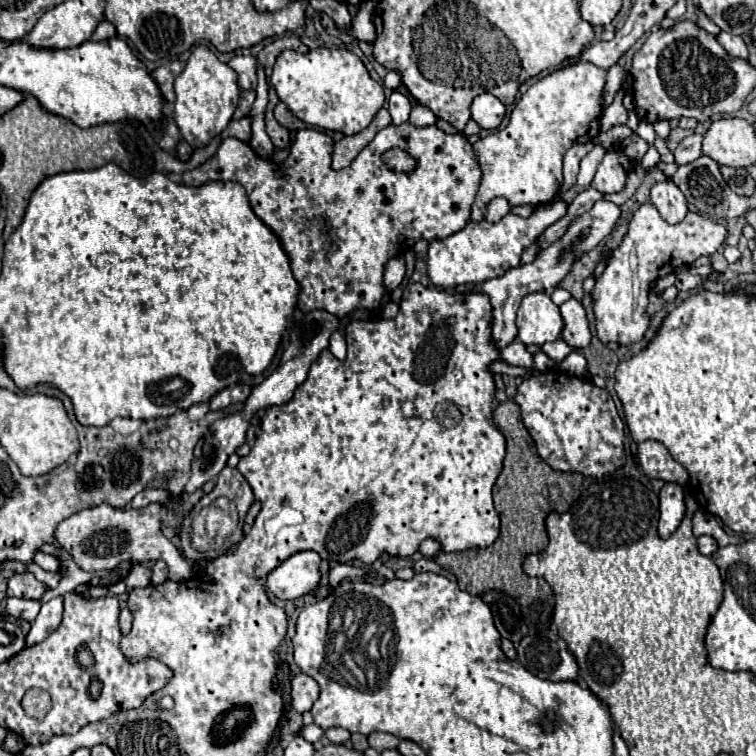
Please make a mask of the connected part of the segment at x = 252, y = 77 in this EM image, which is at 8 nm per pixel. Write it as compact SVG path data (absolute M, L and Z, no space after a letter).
M232 57L228 65L238 73L238 83L242 89L256 89L256 59L254 57Z

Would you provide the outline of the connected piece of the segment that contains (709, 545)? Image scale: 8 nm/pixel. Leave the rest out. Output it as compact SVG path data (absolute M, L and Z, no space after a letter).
M702 535L702 537L698 537L698 549L700 549L702 555L712 555L718 549L718 545L716 545L716 541L712 537Z

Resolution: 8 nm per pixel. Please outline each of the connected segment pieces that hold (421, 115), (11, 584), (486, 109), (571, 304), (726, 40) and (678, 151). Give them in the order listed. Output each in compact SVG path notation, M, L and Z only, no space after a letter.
M416 105L410 113L410 121L416 125L416 127L428 127L428 125L434 125L436 123L436 115L428 109L428 107L422 107L422 105Z
M22 571L22 573L14 573L8 579L8 597L24 597L24 599L40 599L44 595L46 587L30 573L30 571Z
M482 93L474 99L472 103L472 119L482 127L482 129L496 129L506 115L504 103L496 99L494 95Z
M572 297L570 301L560 305L560 313L564 317L562 337L568 341L568 345L572 345L574 349L588 347L592 333L590 333L588 317L586 317L586 311L584 311L582 303Z
M722 31L722 33L718 35L718 41L720 41L720 45L728 51L728 55L738 57L738 59L748 59L748 47L746 47L746 43L744 43L742 37L730 35L730 33L724 33L724 31Z
M688 135L684 141L680 141L680 145L674 149L674 157L678 165L686 165L696 161L702 155L702 135Z

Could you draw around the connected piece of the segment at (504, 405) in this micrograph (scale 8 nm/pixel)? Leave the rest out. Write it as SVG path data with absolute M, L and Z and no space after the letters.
M502 401L498 403L498 407L494 409L494 423L496 427L502 431L502 435L506 437L506 459L504 459L504 469L494 485L494 505L498 509L498 515L502 519L502 527L500 527L500 537L486 549L468 549L464 553L444 553L440 551L434 561L452 571L456 575L458 585L472 593L472 595L482 595L488 589L498 589L498 591L506 591L508 595L512 595L518 603L520 603L520 610L522 620L530 627L532 633L544 633L550 627L552 621L552 607L554 607L554 593L548 583L541 578L532 579L530 575L526 575L522 571L522 561L528 553L538 553L548 545L548 533L546 533L546 525L544 519L550 511L558 511L564 513L570 509L572 501L578 499L580 491L582 491L582 481L584 475L582 473L562 473L562 471L554 471L550 465L546 465L540 455L536 453L536 445L530 437L530 433L526 431L522 419L520 419L520 407L514 401Z

